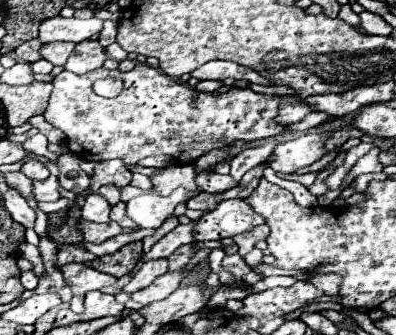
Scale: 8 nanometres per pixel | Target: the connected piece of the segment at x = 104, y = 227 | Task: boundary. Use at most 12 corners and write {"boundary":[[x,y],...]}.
{"boundary":[[78,222],[84,244],[100,244],[126,232],[116,222]]}

